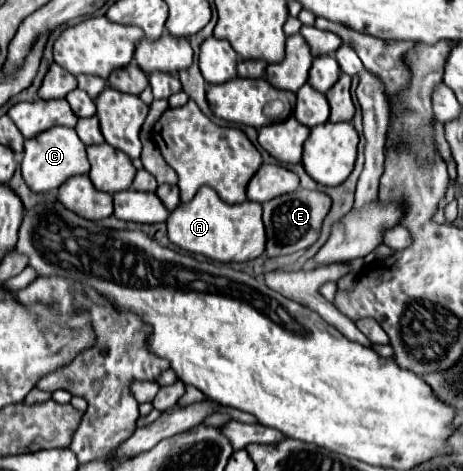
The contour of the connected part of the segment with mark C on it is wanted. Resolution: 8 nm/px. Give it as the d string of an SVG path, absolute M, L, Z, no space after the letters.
M51 127L33 139L25 141L25 157L21 161L21 171L27 187L35 193L45 193L51 189L59 189L69 177L89 173L89 161L85 155L85 145L75 133L75 129L67 127Z

